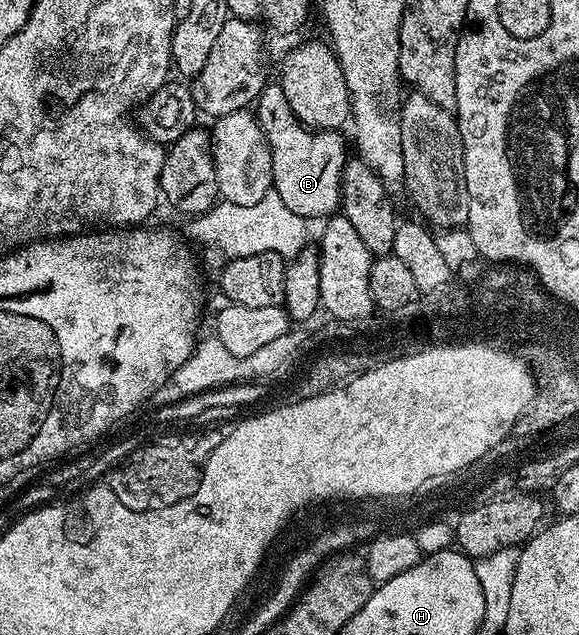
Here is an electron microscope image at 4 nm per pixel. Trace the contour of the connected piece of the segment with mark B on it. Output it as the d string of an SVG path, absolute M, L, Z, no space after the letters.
M265 82L260 91L260 97L254 104L254 114L266 141L270 145L270 157L272 158L272 190L282 197L286 204L286 209L290 213L298 213L305 221L312 219L327 220L337 214L340 207L340 178L344 164L350 158L350 147L344 144L344 139L340 136L339 130L317 131L309 129L300 122L300 118L290 109L286 101L286 93L282 93L279 82Z

